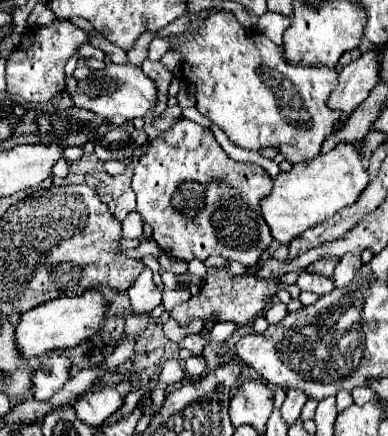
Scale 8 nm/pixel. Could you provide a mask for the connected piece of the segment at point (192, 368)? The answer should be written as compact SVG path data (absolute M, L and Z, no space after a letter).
M193 356L185 362L185 372L187 376L191 378L197 378L197 376L203 376L207 372L207 362L203 356Z

